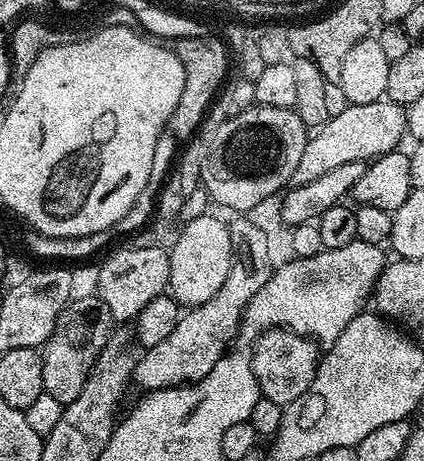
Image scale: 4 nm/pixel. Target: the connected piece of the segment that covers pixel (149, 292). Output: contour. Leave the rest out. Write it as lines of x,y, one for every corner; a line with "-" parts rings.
123,244
118,248
119,250
112,249
106,255
108,258
98,263
100,282
97,296
105,304
105,308
109,308
116,323
131,324
141,308
149,304
149,300
157,300
157,296
161,296
168,289
171,255
162,246
129,248

